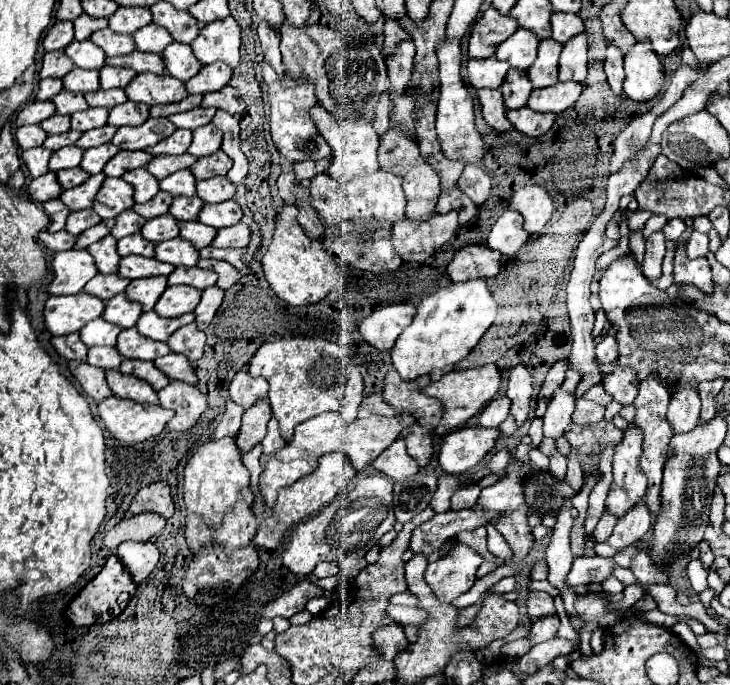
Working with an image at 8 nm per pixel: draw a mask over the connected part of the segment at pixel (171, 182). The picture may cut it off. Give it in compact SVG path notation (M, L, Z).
M176 171L160 181L160 189L168 191L174 197L178 197L178 195L192 197L192 195L196 195L196 179L190 171Z

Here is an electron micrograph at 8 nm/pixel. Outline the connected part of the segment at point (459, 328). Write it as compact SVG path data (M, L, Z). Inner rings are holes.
M472 279L466 283L452 283L440 287L436 293L422 299L418 313L410 327L406 327L396 339L392 353L392 365L404 381L414 381L422 375L430 375L434 369L450 369L462 361L490 329L496 319L498 305L492 299L484 279Z

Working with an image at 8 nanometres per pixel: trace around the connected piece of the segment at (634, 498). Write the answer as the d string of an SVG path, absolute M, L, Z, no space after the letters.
M630 425L630 429L624 433L624 441L616 445L612 463L614 481L606 499L606 513L618 519L626 511L630 511L636 503L640 503L642 497L646 495L646 479L638 465L640 451L642 451L640 429Z

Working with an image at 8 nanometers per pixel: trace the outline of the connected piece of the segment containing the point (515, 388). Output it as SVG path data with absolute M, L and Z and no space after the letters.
M518 365L510 371L506 395L512 399L510 415L516 419L516 425L520 427L522 423L528 421L532 401L532 375L524 365Z

